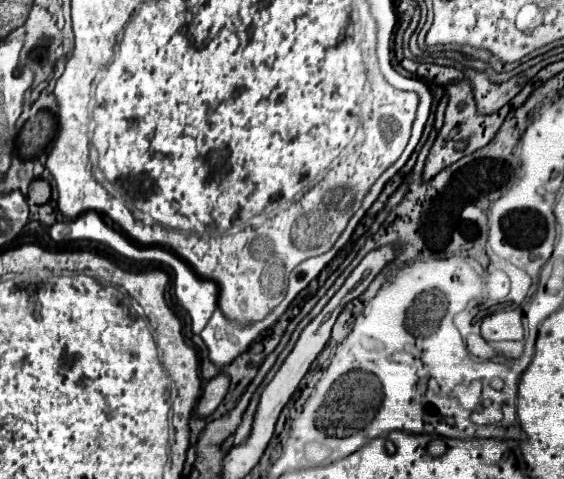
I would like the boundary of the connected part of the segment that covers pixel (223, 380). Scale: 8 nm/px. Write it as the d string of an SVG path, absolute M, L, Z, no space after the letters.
M216 375L212 381L208 381L202 389L202 397L198 401L196 415L202 419L212 415L216 411L216 407L222 403L222 399L228 391L228 385L230 385L230 379L226 375Z

